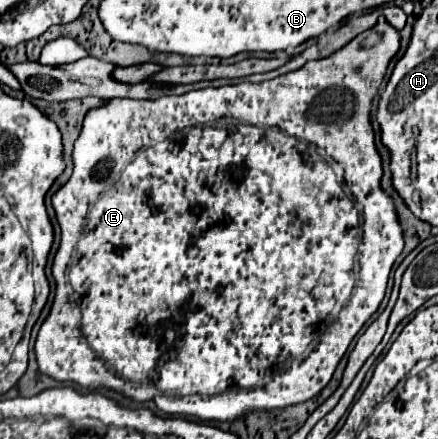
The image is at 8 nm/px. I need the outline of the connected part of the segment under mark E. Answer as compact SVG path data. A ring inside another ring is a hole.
M379 17L375 27L359 33L353 41L349 41L343 49L337 49L333 55L317 61L307 61L301 69L279 75L271 81L243 81L237 85L223 85L219 89L207 87L199 91L189 91L179 97L159 97L155 101L111 99L107 105L91 109L85 117L79 141L73 149L75 171L71 179L51 199L57 221L61 225L61 245L53 263L53 277L57 281L55 301L51 307L51 315L41 325L35 343L41 373L57 381L73 381L87 389L109 387L133 401L155 401L157 407L167 415L193 416L203 421L233 421L249 411L281 409L315 397L329 383L351 339L377 311L385 295L393 263L403 251L403 231L393 201L383 193L379 183L383 167L369 121L371 101L379 89L379 83L383 81L389 61L397 51L399 33L385 21L385 17ZM319 149L327 149L327 157L331 157L337 167L343 169L343 179L351 195L347 195L337 183L335 171L317 153ZM101 163L123 163L121 177L117 181L109 179L109 173L101 173Z

